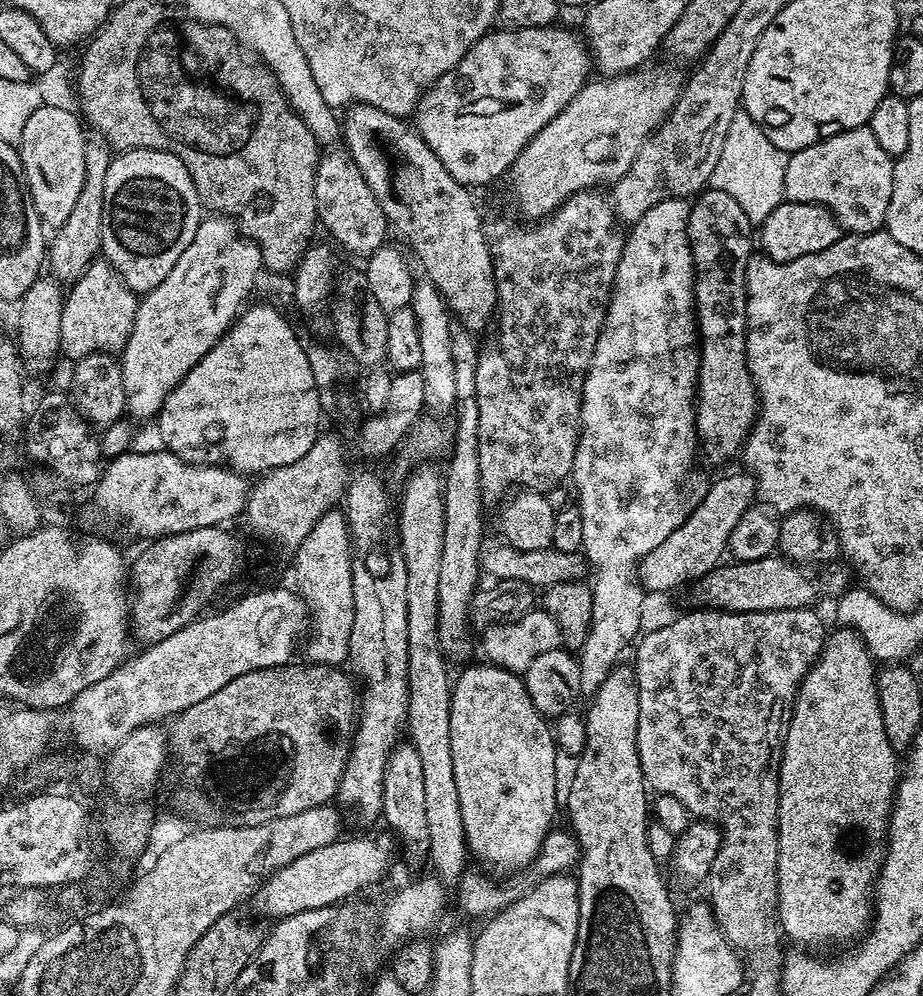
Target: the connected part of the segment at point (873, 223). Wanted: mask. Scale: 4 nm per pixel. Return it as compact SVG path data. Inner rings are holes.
M867 126L845 128L789 155L784 199L790 204L822 205L836 217L841 229L849 233L865 236L878 232L888 218L894 186L893 163L893 157L878 146L878 138Z

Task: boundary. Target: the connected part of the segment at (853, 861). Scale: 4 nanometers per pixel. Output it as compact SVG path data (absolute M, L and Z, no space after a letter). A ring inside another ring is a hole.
M837 631L825 639L819 658L800 683L780 763L778 924L783 935L785 932L800 944L816 944L819 940L855 941L856 933L869 925L870 883L874 876L868 873L872 852L864 848L864 843L872 844L885 833L898 783L898 752L888 740L883 724L874 657L856 632Z

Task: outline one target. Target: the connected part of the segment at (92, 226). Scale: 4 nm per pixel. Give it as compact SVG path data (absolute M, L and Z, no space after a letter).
M99 138L88 140L86 146L86 178L78 203L62 226L51 233L46 244L46 268L61 285L71 286L82 278L82 274L101 255L102 252L102 210L106 192L106 170L110 170L113 153Z

